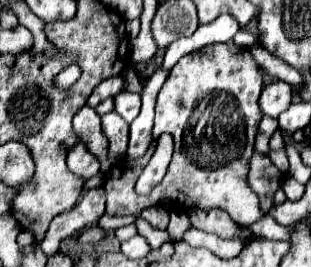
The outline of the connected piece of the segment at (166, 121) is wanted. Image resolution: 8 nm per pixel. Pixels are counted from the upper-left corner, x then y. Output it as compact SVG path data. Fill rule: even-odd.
M234 41L226 43L214 43L206 45L200 51L192 51L184 55L170 71L170 77L162 85L158 93L158 103L156 103L156 119L154 119L154 129L152 129L152 143L146 151L144 157L128 163L114 163L112 169L106 175L104 181L104 191L106 191L106 211L110 215L140 215L142 209L158 205L158 201L168 199L172 209L190 209L190 207L220 207L228 211L228 215L240 223L240 225L252 225L258 221L264 213L258 207L256 195L252 195L248 183L246 183L246 173L248 173L248 163L254 153L254 137L262 119L262 111L258 107L258 97L262 91L264 75L258 63L254 61L252 53L244 47L238 47ZM162 133L170 133L174 139L174 155L168 165L168 171L164 179L148 193L148 195L138 195L134 191L136 179L140 177L142 169L148 165L154 149L156 149L156 139Z

